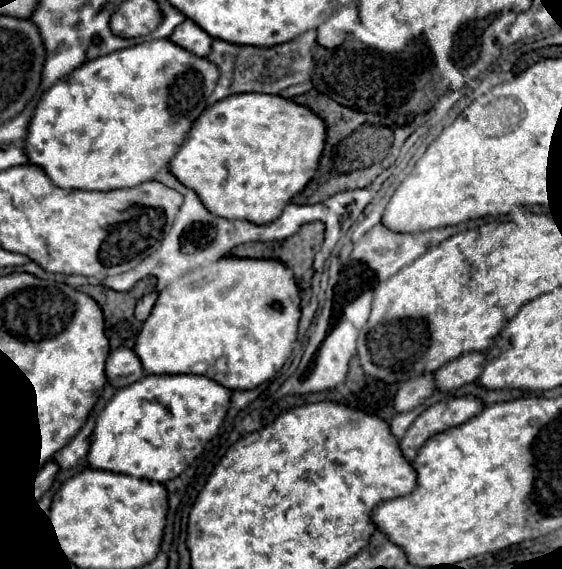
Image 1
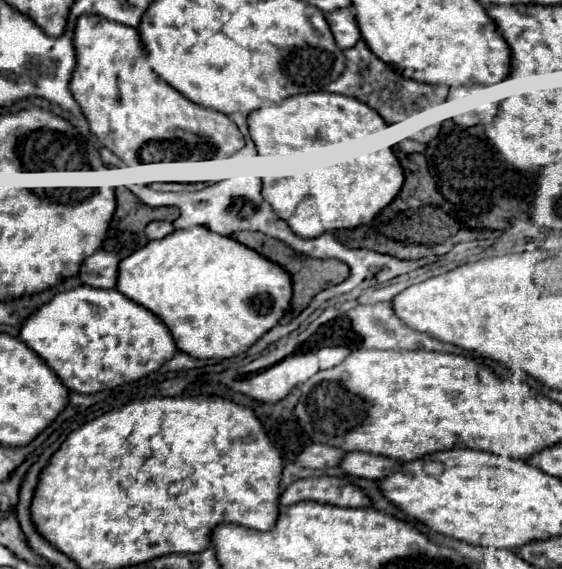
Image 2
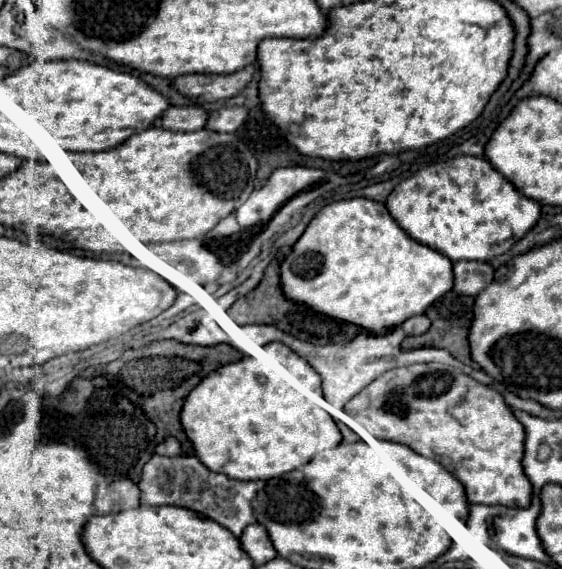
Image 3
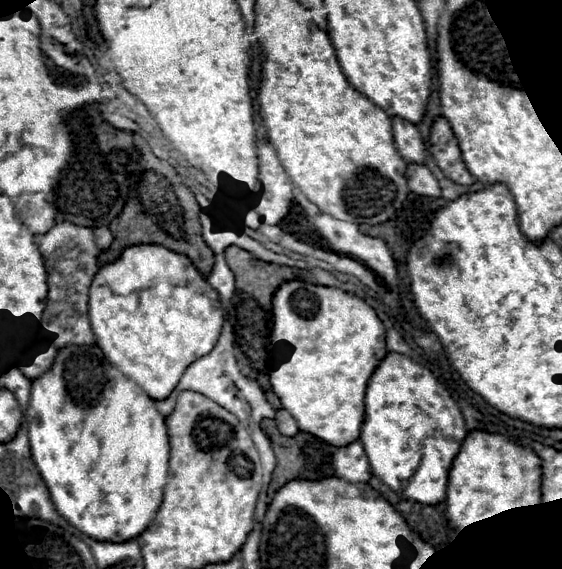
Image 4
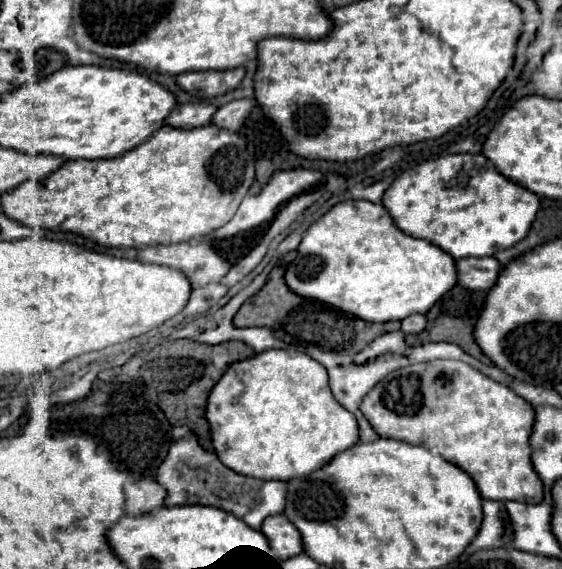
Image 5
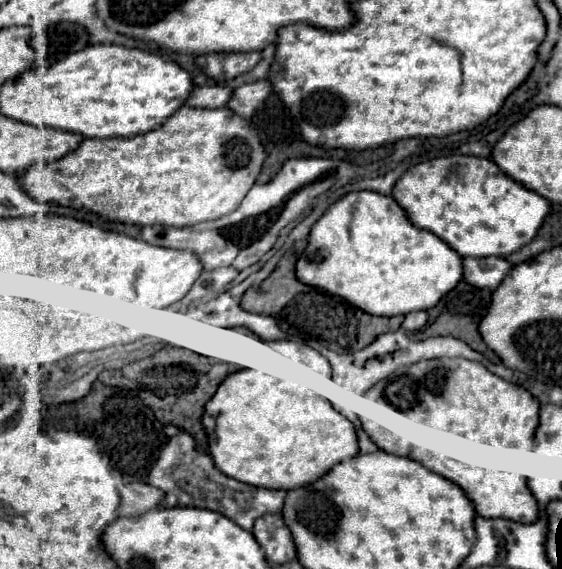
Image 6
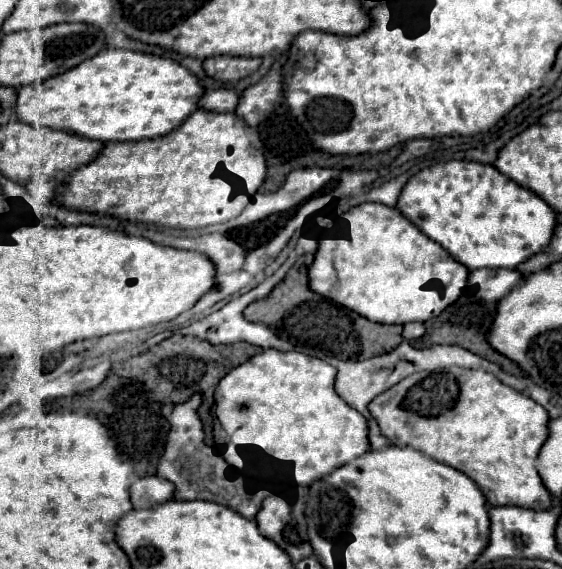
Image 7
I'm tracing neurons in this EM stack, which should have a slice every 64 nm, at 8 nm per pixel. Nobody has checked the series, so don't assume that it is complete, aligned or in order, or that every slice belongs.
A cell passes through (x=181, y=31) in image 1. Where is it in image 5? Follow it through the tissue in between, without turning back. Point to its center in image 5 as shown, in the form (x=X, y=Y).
(x=284, y=540)

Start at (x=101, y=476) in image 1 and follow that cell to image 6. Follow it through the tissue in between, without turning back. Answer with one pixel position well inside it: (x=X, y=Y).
(x=558, y=154)

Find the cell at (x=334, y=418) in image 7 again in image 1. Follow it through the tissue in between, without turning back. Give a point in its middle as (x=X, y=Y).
(x=249, y=155)

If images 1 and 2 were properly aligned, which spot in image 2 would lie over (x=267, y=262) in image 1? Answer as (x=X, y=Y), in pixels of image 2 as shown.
(x=284, y=267)

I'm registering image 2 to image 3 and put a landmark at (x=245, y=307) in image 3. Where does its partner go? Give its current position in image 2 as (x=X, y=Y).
(x=326, y=275)

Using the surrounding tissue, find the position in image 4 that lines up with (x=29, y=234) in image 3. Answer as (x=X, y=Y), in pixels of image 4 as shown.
(x=248, y=34)

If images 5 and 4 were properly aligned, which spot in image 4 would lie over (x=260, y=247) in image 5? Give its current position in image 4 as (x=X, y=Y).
(x=311, y=253)

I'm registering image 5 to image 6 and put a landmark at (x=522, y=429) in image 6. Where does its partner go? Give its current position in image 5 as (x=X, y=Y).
(x=525, y=431)

